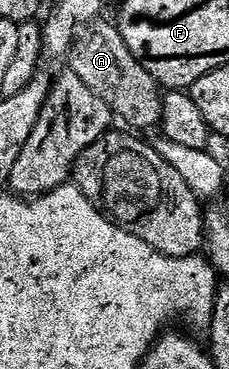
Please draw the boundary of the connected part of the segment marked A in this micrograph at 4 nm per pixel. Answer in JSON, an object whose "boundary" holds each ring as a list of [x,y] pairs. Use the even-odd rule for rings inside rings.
{"boundary":[[[98,20],[89,23],[87,29],[74,41],[67,59],[68,69],[113,114],[114,119],[126,122],[134,131],[160,127],[162,91],[155,79],[143,68],[141,62],[131,56],[127,44],[112,21]]]}

